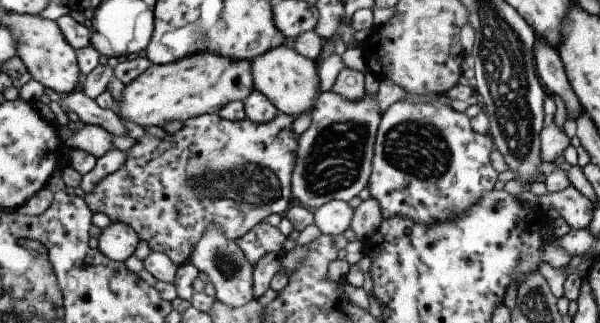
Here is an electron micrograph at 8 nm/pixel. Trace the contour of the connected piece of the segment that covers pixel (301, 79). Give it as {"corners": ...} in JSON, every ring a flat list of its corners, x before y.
{"corners":[[292,44,274,47,264,54,254,57,250,62,254,88,265,94,266,98,274,103,280,114,296,119,313,108,319,97,318,92,322,92,319,87,317,64,312,59,298,54]]}

